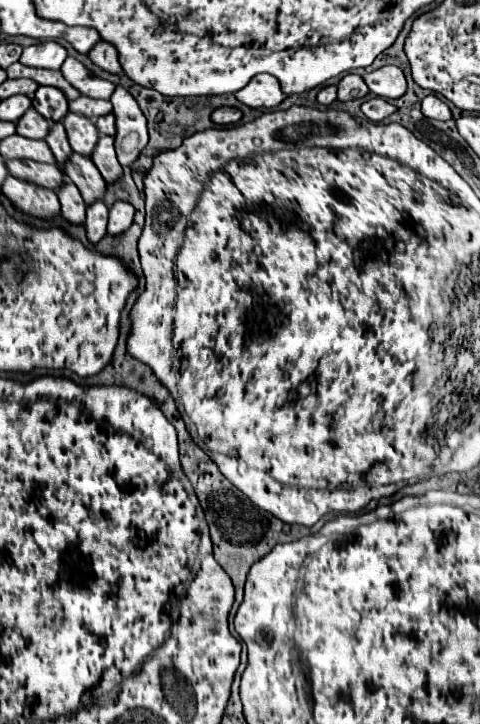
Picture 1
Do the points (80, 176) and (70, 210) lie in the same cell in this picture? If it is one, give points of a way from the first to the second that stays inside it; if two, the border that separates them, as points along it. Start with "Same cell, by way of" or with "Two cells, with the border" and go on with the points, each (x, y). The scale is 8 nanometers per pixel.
Two cells, with the border (67, 180), (73, 182), (73, 184), (77, 186), (87, 207)

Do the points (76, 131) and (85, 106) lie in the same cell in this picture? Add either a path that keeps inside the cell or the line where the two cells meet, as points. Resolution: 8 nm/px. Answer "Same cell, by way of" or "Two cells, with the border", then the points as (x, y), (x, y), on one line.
Two cells, with the border (68, 111), (71, 111), (75, 114), (80, 114), (81, 116), (86, 116), (89, 120), (94, 121)

